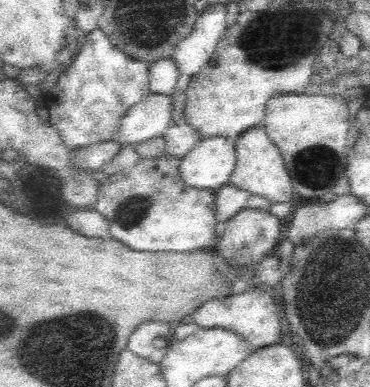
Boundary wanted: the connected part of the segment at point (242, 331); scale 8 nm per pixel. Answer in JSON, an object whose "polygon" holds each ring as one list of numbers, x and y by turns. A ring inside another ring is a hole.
{"polygon":[[238,289,232,295,207,301,191,317,198,327,205,329,219,327,233,332,235,336,241,337,245,344,249,344,251,350,280,343,279,339,283,335,283,330,280,326,281,318,283,318,281,307,278,307,278,303,274,301,272,290,268,289]]}

